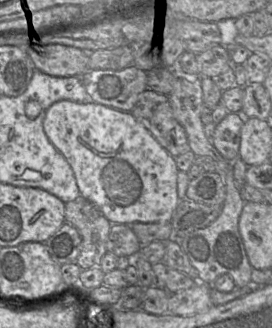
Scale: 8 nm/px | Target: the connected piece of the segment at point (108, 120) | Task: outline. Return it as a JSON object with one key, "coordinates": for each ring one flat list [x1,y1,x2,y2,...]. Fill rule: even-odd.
{"coordinates":[[60,100,45,111,43,129,50,142,73,169,80,195,99,209,111,224,171,222,180,201,177,193,179,169,174,157,131,112,121,111,94,101,79,103]]}

